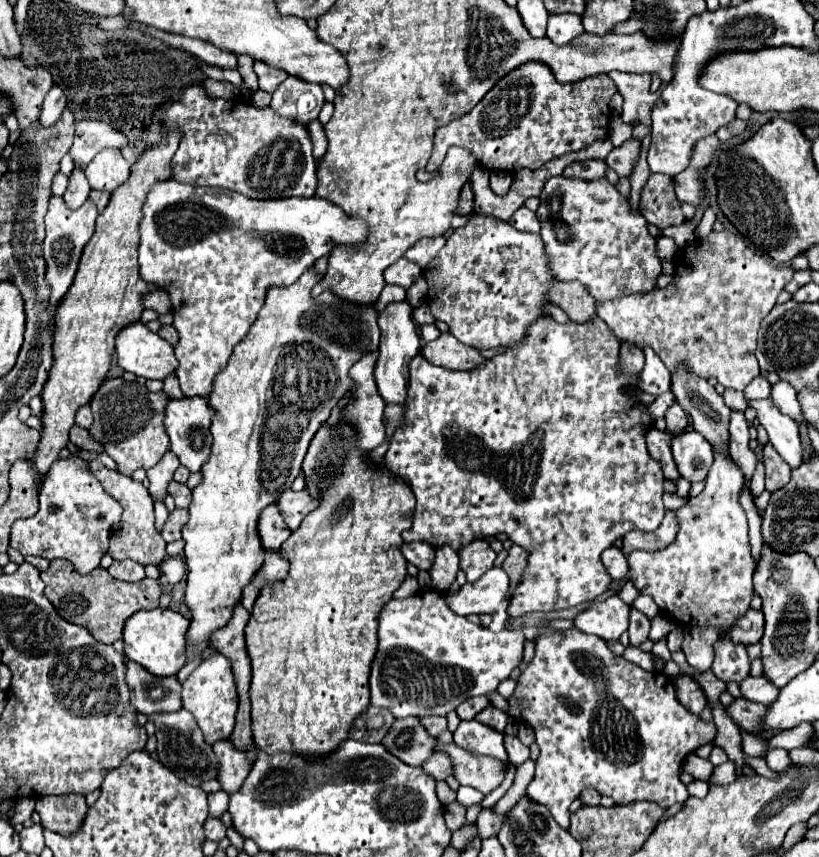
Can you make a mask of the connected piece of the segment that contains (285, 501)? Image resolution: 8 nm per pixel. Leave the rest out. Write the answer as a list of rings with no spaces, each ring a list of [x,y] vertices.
[[[307,489],[295,493],[295,491],[283,491],[277,499],[277,507],[281,509],[281,515],[291,531],[295,531],[305,515],[309,515],[319,505],[317,499],[311,499]]]

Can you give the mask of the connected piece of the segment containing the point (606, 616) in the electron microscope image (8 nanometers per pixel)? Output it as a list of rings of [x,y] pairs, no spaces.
[[[617,595],[609,597],[603,603],[595,603],[589,611],[581,613],[575,619],[575,627],[583,633],[597,635],[605,641],[615,641],[629,627],[631,607],[623,603]]]

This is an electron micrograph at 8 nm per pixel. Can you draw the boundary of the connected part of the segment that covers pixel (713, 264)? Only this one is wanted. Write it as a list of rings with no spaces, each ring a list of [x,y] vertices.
[[[713,231],[707,239],[697,241],[695,249],[683,249],[679,265],[675,269],[675,281],[669,287],[597,303],[597,315],[609,325],[619,341],[631,341],[639,349],[651,347],[671,373],[681,361],[685,361],[699,377],[717,377],[723,387],[743,391],[759,375],[755,349],[761,319],[769,315],[777,301],[777,295],[791,281],[793,273],[795,269],[791,265],[781,267],[757,255],[741,237],[729,231]]]

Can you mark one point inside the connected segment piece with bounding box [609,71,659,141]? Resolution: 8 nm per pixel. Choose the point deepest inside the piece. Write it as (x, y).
(638, 99)

